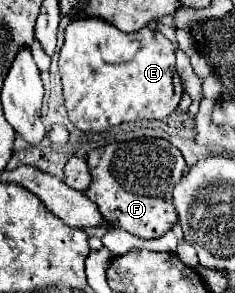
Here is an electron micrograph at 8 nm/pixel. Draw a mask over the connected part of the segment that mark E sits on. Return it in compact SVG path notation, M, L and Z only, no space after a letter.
M74 20L66 28L66 40L60 48L60 78L62 98L70 122L82 132L102 132L122 122L136 120L164 120L170 116L182 100L182 82L176 72L174 46L158 30L142 28L126 34L104 20Z

